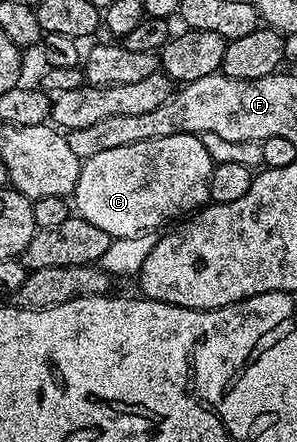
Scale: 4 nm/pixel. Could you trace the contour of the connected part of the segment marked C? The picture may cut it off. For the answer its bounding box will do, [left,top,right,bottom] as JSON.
[74,133,213,239]

